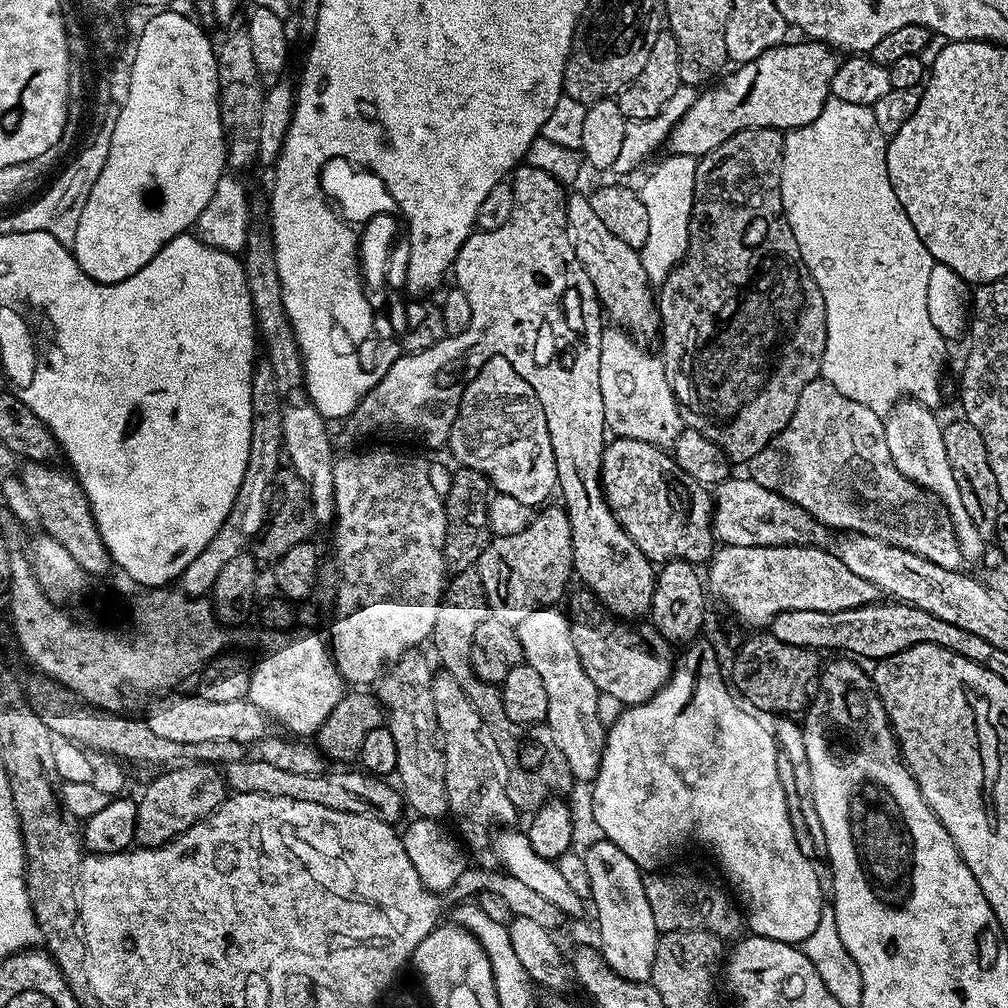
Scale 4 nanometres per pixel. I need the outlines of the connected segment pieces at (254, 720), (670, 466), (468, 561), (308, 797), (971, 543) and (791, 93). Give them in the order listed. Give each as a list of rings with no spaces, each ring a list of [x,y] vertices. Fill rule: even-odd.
[[[178,690],[151,697],[142,718],[161,738],[173,742],[238,742],[245,746],[255,745],[269,735],[270,717],[247,698],[238,702],[206,702],[201,696],[183,696]],[[172,692],[172,693],[171,693]],[[168,695],[169,696],[164,696]],[[156,696],[156,697],[155,697]]]
[[[612,438],[605,443],[600,463],[600,486],[616,521],[653,562],[689,560],[700,566],[711,560],[713,497],[705,485],[686,474],[659,444],[634,438]]]
[[[460,466],[450,478],[450,490],[442,497],[446,514],[446,538],[444,539],[444,566],[449,573],[455,574],[473,567],[479,560],[482,550],[488,545],[488,502],[490,485],[478,470]]]
[[[245,758],[223,765],[224,779],[233,793],[261,792],[278,798],[294,798],[298,802],[314,802],[318,806],[330,806],[330,810],[342,810],[350,814],[366,814],[379,820],[396,822],[406,812],[406,801],[395,787],[388,785],[387,779],[373,776],[363,770],[325,770],[318,774],[294,774],[282,770],[259,758]]]
[[[905,398],[898,401],[884,420],[886,446],[890,449],[890,458],[894,458],[894,466],[898,466],[898,470],[902,470],[902,474],[906,474],[910,482],[926,489],[933,496],[939,496],[950,514],[960,553],[965,561],[980,560],[984,556],[986,537],[978,534],[978,526],[970,522],[970,514],[966,514],[966,506],[962,506],[962,497],[958,495],[958,482],[954,482],[954,473],[950,470],[950,462],[946,458],[942,420],[939,420],[936,414],[933,409],[919,404],[917,400]]]
[[[780,43],[756,60],[741,63],[736,68],[737,72],[727,73],[729,76],[725,84],[705,87],[697,95],[694,106],[690,106],[690,110],[686,110],[686,114],[682,114],[682,118],[672,127],[666,141],[667,151],[674,156],[699,158],[722,146],[726,138],[742,130],[791,130],[814,122],[830,98],[838,56],[826,44],[790,43]]]

